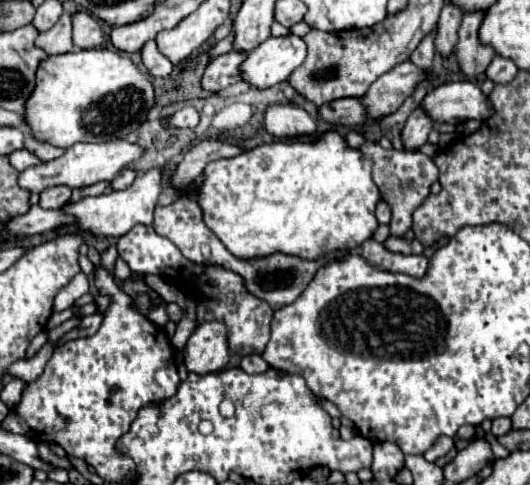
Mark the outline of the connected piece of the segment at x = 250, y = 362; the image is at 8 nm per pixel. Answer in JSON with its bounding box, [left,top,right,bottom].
[241,355,269,375]

